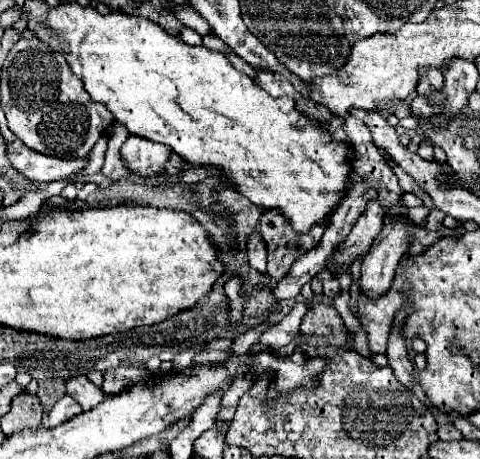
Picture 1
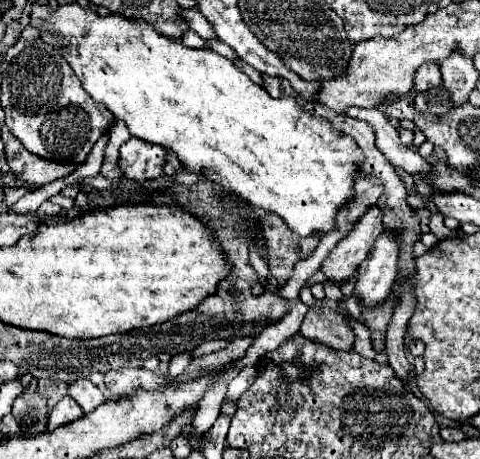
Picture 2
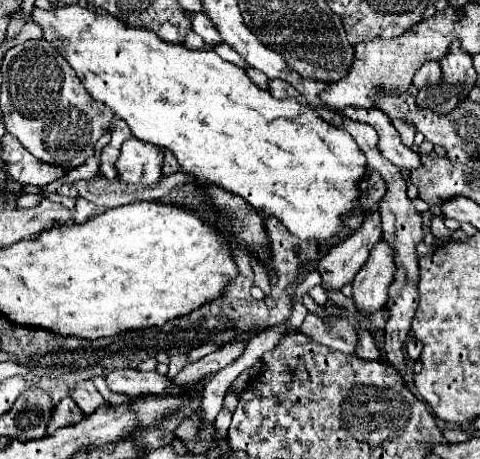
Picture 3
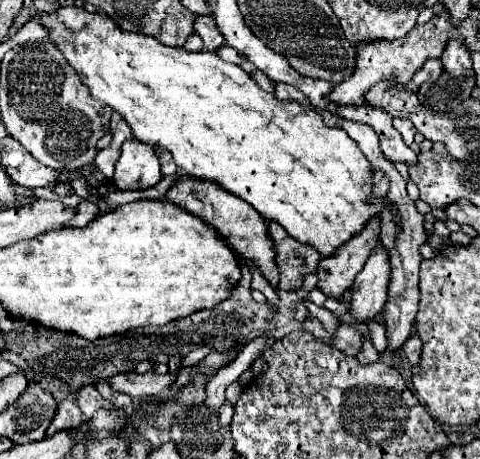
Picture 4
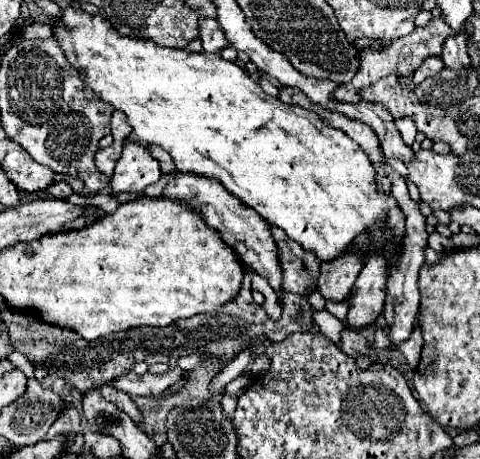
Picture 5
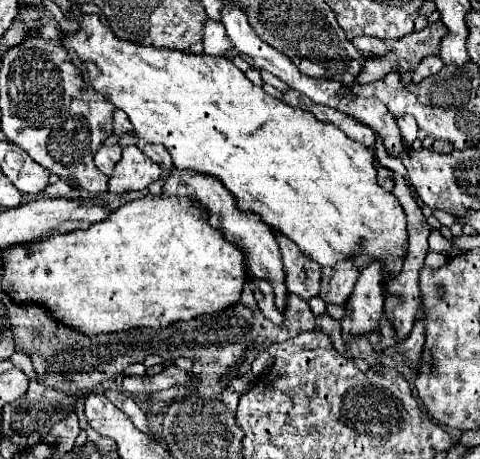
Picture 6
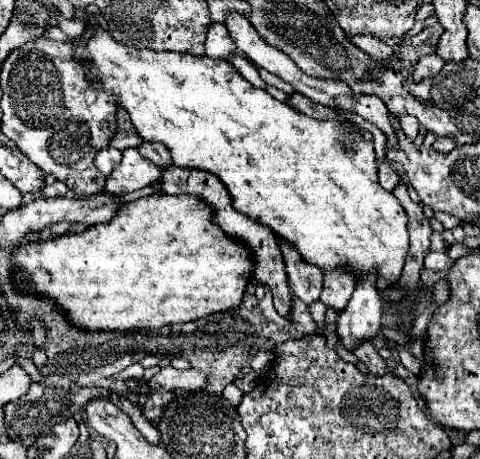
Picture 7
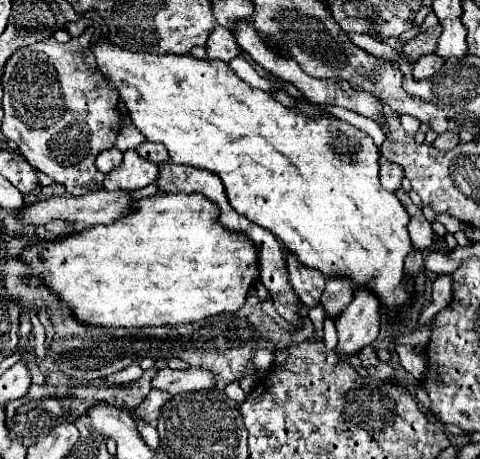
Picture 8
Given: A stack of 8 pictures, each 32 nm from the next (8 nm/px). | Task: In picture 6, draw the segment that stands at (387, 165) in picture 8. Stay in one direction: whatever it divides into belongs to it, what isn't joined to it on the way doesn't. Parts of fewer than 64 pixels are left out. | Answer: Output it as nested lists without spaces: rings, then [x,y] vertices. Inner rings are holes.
[[[378,166],[378,184],[384,188],[384,190],[392,190],[394,188],[394,178],[392,178],[392,170],[384,168],[384,166]]]

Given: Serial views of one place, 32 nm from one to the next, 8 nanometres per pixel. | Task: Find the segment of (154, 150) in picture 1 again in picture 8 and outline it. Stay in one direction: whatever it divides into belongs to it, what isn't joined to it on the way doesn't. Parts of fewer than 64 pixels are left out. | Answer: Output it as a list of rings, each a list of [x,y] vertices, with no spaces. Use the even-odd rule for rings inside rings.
[[[136,150],[124,152],[124,162],[120,168],[114,168],[106,174],[102,188],[104,190],[138,190],[156,182],[158,166],[138,156]]]

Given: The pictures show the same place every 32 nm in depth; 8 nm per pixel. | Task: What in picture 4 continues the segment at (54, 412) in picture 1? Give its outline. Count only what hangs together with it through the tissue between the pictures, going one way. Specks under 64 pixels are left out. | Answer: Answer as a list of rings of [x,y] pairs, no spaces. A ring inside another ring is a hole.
[[[62,400],[56,420],[52,420],[52,424],[48,428],[48,436],[54,436],[60,430],[76,430],[80,426],[80,422],[82,422],[82,412],[74,404],[74,400]]]

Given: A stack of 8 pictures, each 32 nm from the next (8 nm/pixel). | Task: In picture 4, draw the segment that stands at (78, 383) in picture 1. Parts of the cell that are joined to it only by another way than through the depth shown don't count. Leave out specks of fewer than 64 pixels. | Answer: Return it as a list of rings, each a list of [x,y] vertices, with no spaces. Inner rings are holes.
[[[84,386],[84,388],[80,388],[80,390],[78,390],[78,394],[76,394],[76,402],[78,402],[78,406],[80,406],[82,414],[84,414],[88,420],[92,420],[94,412],[96,412],[96,410],[100,410],[100,408],[114,410],[114,406],[98,394],[96,386]]]

